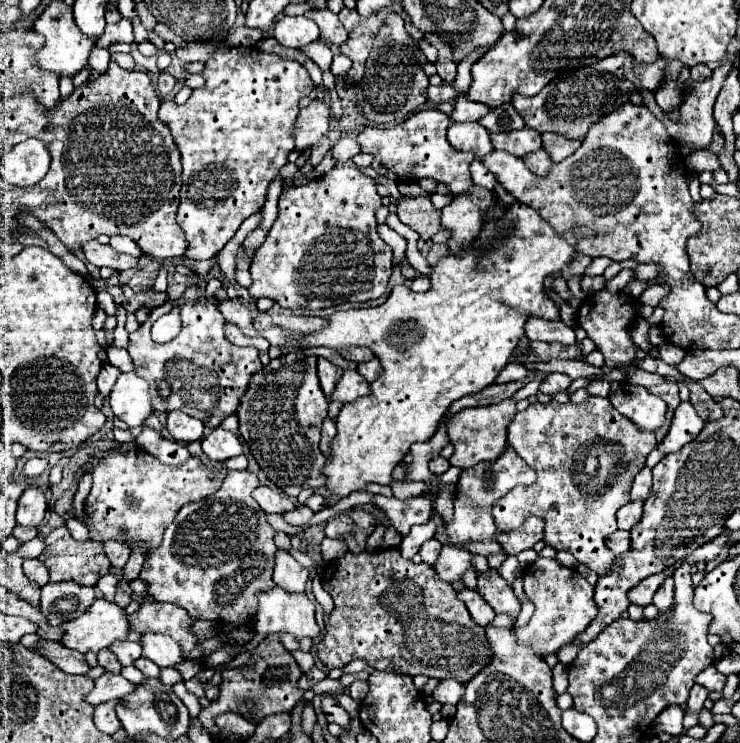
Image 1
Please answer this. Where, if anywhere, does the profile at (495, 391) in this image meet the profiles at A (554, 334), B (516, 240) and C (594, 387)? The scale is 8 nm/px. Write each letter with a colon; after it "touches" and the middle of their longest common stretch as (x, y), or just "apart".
A: apart
B: touches (466, 395)
C: apart

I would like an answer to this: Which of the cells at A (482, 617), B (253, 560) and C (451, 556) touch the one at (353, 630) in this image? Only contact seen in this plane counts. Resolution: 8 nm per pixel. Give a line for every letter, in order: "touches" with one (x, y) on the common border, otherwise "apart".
A: touches (468, 611)
B: apart
C: touches (439, 577)

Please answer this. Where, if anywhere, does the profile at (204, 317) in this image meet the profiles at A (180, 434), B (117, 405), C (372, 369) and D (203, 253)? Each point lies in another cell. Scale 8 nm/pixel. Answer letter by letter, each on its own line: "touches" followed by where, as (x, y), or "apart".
A: touches (190, 415)
B: touches (148, 389)
C: apart
D: apart

